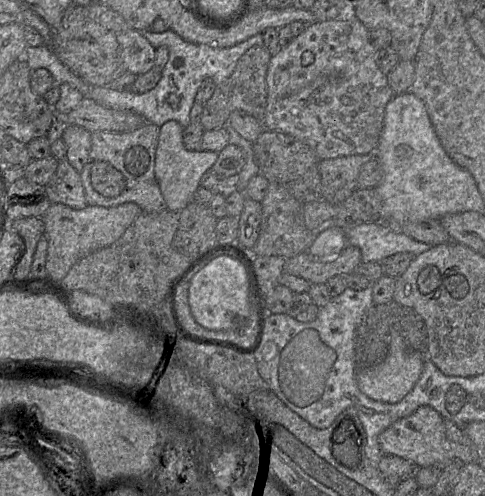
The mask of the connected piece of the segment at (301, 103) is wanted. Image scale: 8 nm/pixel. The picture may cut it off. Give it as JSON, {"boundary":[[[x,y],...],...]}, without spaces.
{"boundary":[[[352,15],[307,24],[302,34],[272,55],[264,128],[295,137],[308,145],[319,160],[370,153],[379,144],[385,109],[395,96],[388,75],[377,64],[377,52],[370,41],[370,30]]]}

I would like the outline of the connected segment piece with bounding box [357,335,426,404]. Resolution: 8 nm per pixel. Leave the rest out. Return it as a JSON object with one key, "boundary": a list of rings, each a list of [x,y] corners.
{"boundary":[[[392,335],[386,359],[370,368],[359,368],[357,384],[362,393],[372,400],[394,404],[400,402],[419,380],[426,356],[410,350],[400,335]]]}

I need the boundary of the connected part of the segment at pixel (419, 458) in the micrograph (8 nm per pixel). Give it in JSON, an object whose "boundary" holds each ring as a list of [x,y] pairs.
{"boundary":[[[421,406],[411,415],[401,418],[385,429],[378,438],[383,455],[395,455],[414,463],[417,467],[444,467],[453,458],[449,454],[445,420],[429,406]]]}

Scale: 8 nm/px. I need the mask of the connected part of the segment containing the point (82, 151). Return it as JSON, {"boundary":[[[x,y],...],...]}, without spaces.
{"boundary":[[[68,125],[62,135],[67,147],[66,160],[78,172],[81,173],[88,162],[92,136],[88,130],[77,126]]]}

